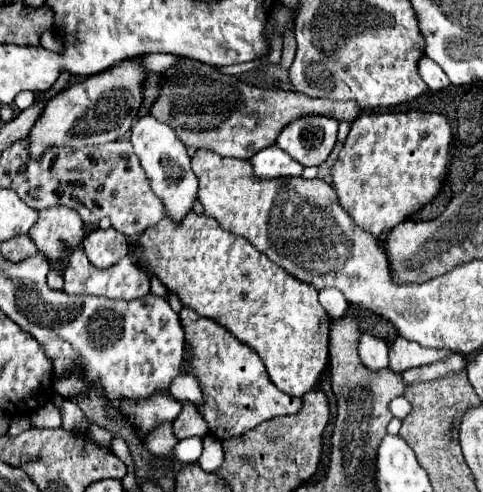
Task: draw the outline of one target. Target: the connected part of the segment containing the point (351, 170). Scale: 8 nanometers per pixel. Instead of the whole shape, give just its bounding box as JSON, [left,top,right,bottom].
[332,111,452,237]

